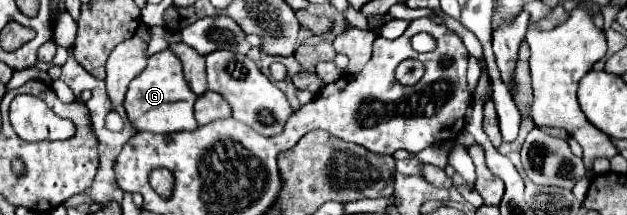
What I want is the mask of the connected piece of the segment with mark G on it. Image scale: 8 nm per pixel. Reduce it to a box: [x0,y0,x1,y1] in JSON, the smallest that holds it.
[124,50,198,134]

